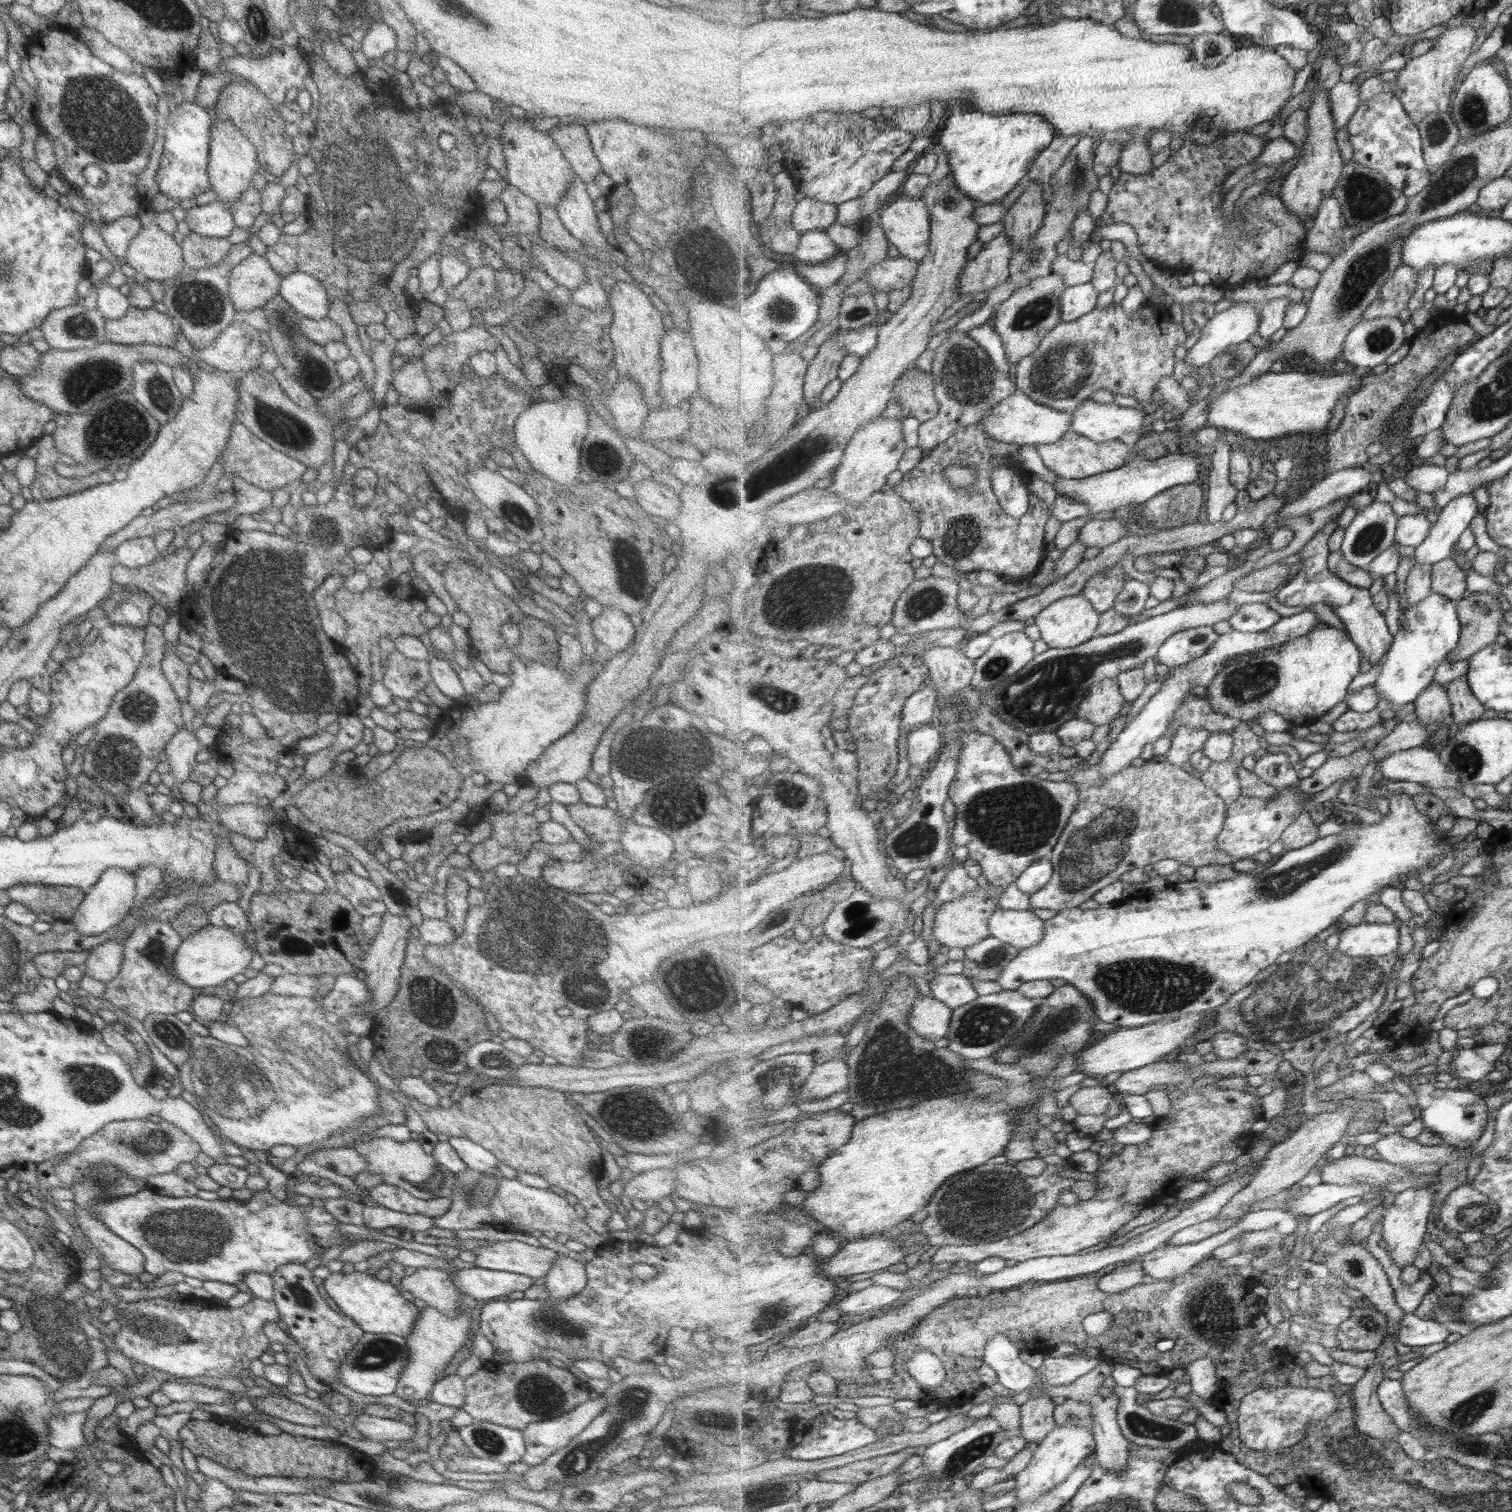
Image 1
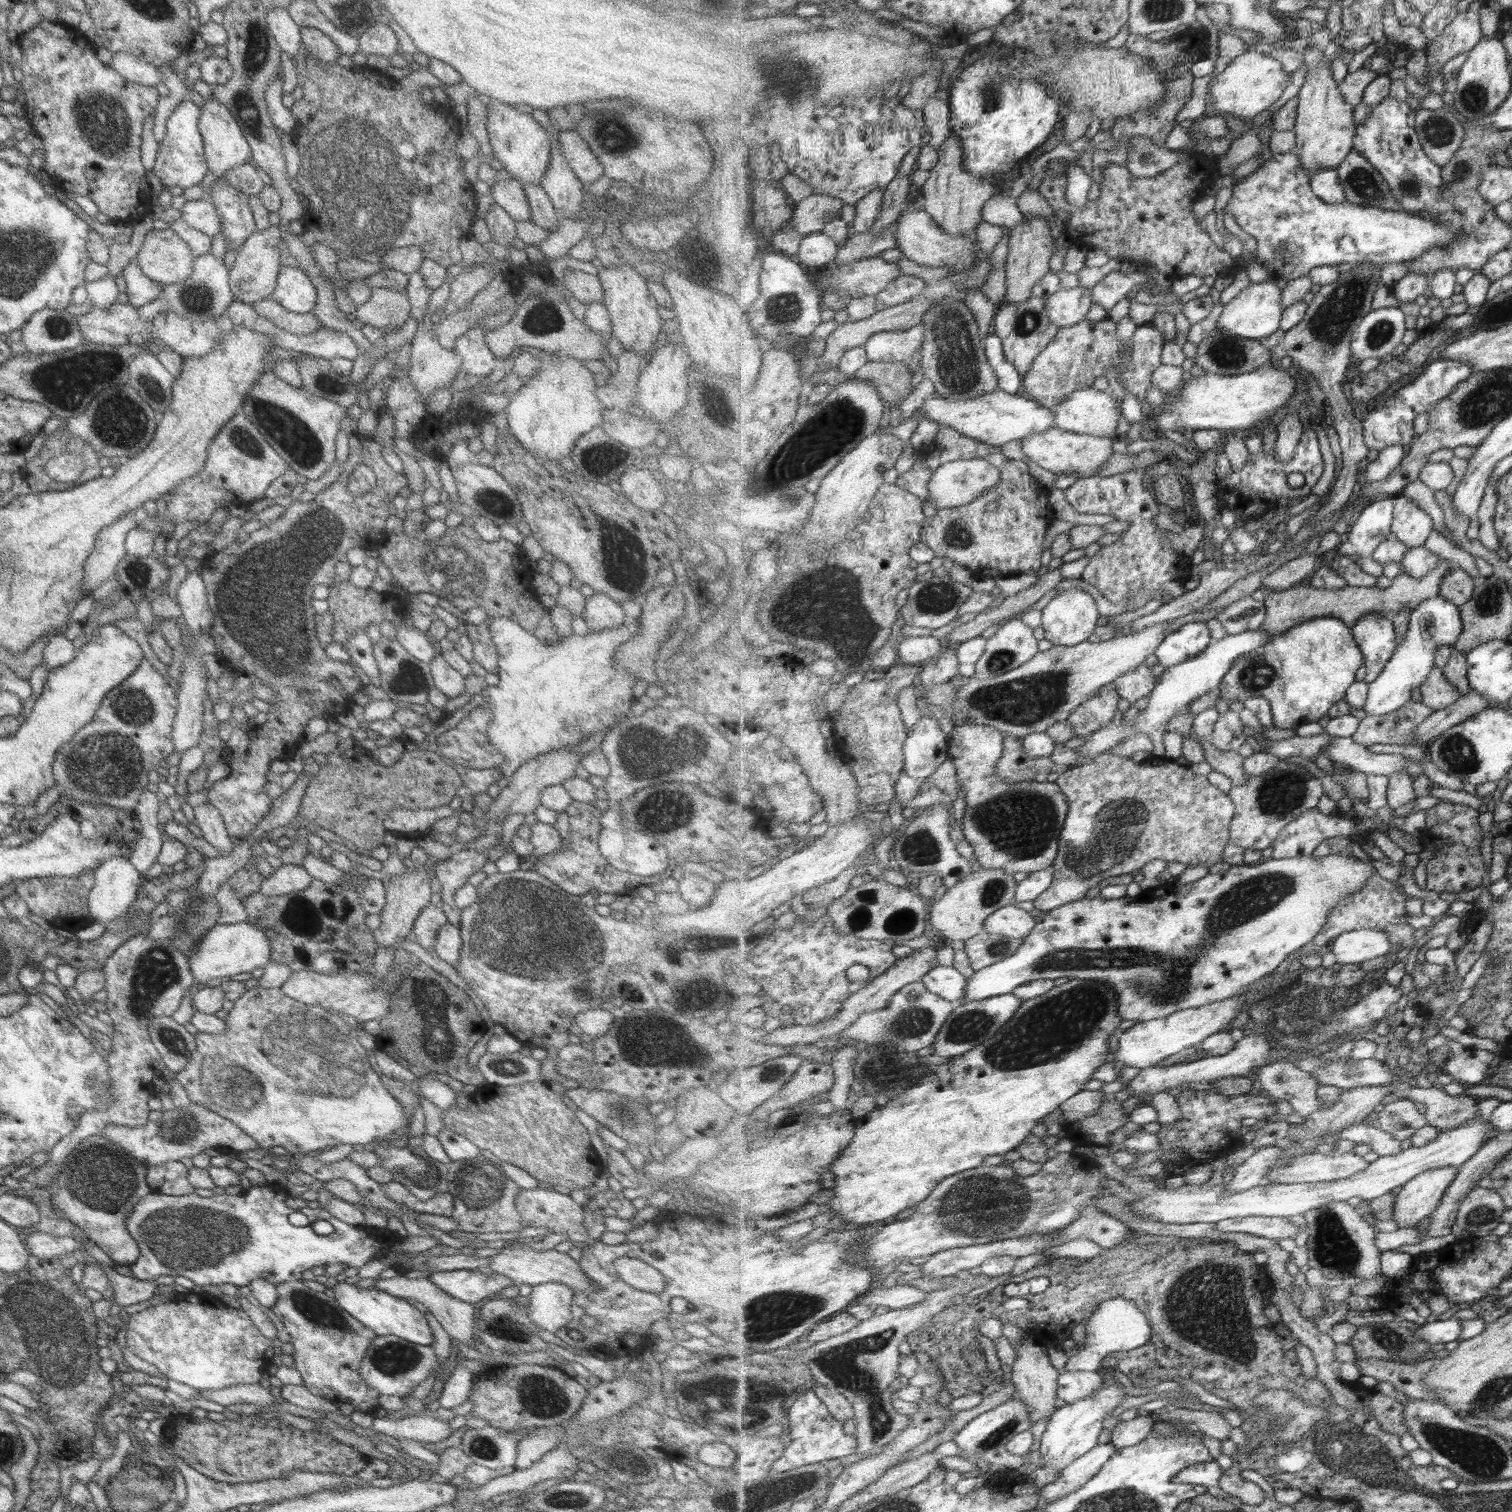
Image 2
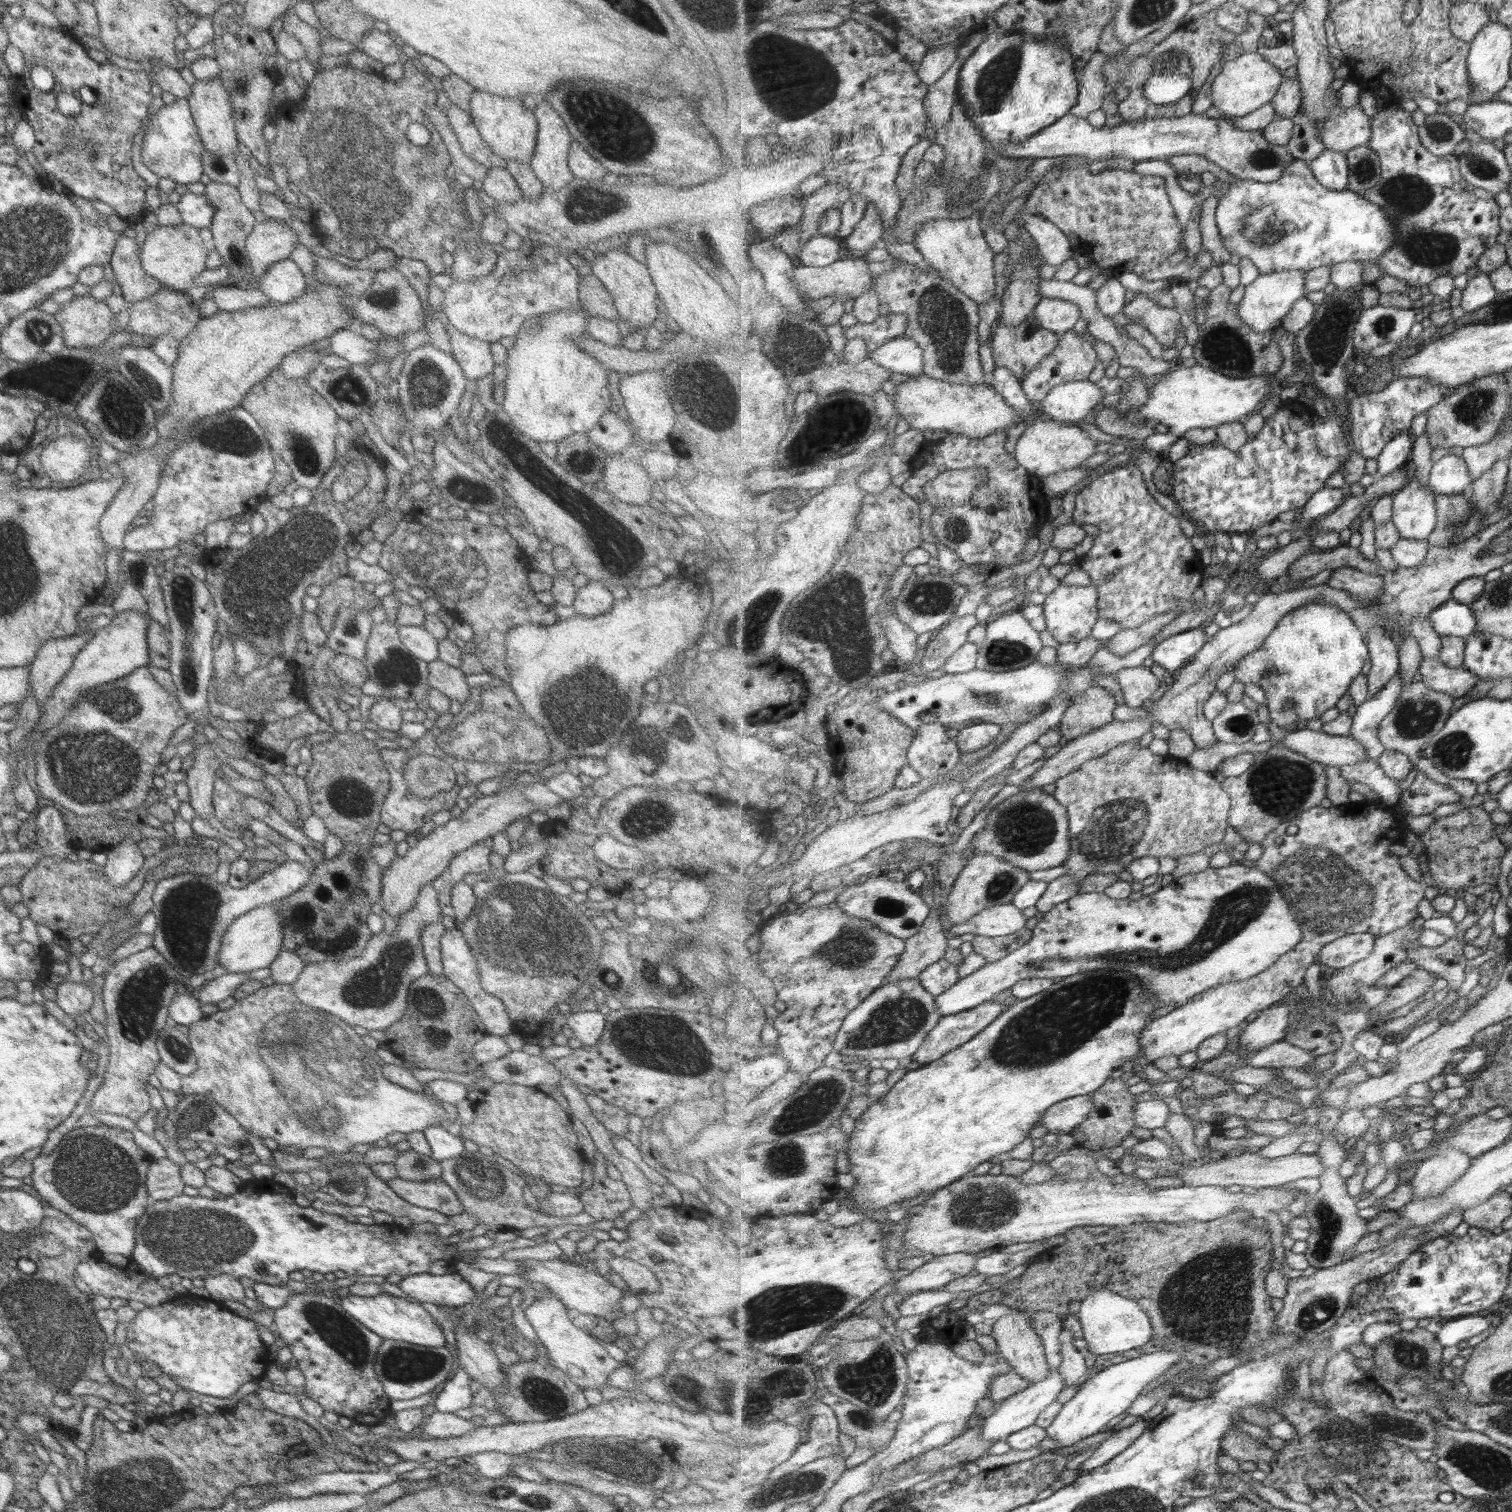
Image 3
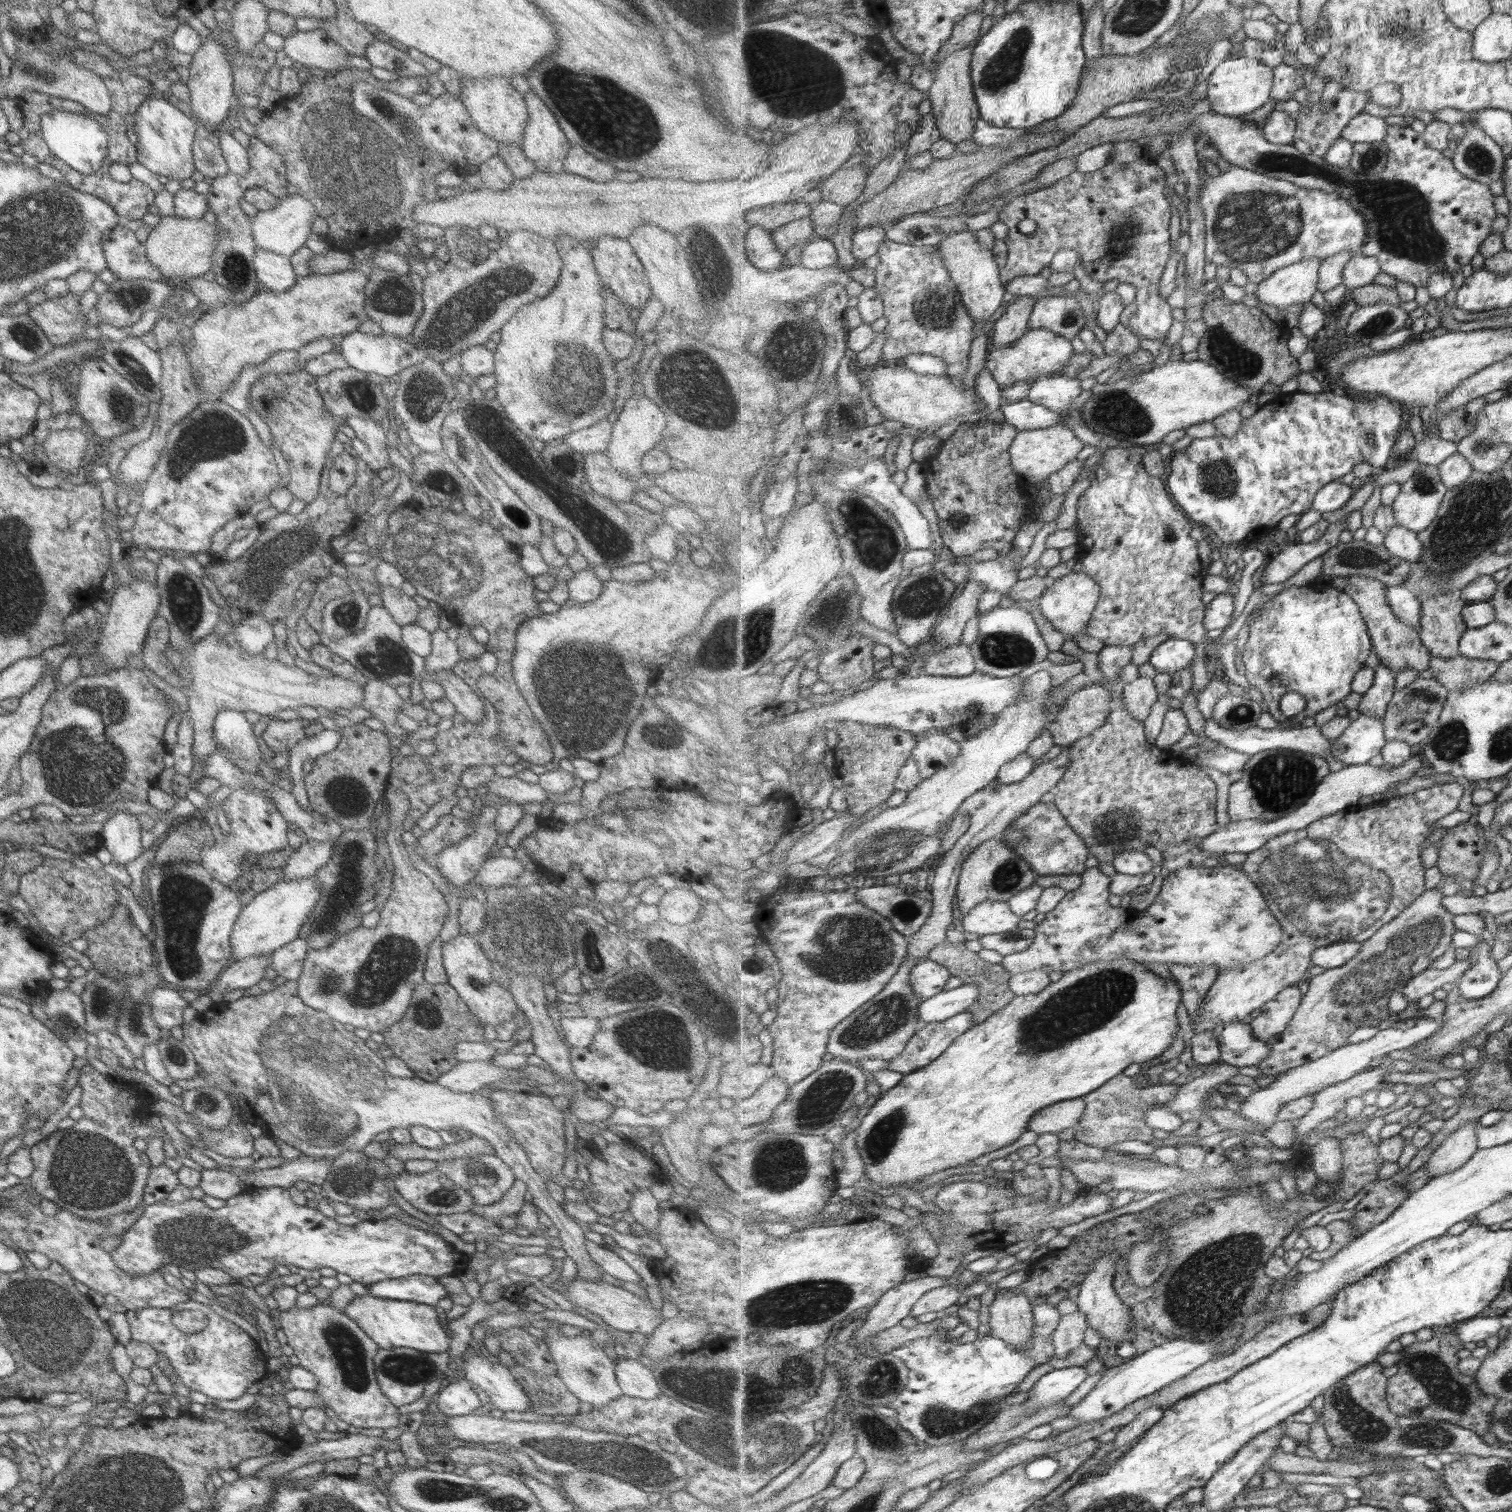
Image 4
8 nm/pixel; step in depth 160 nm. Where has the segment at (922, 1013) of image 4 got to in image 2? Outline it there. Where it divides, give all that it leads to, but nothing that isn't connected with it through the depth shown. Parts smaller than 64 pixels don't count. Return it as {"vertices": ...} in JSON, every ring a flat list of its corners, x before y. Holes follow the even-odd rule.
{"vertices":[[1321,850,1319,853,1313,854,1313,856,1307,856,1307,858,1283,858,1277,860,1271,858,1258,866,1249,866,1247,864,1242,866,1233,865,1225,874,1210,873,1205,878,1201,878,1201,880,1192,884,1180,885,1172,881,1166,887,1154,884,1146,885,1143,894,1134,898,1129,896,1121,899,1098,897,1071,902,1069,905,1047,911,1044,919,1035,926,1033,933,1024,940,1024,944,1015,954,983,970,974,971,973,975,968,979,967,995,965,995,963,1001,959,1001,959,1006,973,1001,977,1002,977,1000,987,1000,1012,994,1017,988,1028,982,1057,980,1057,978,1100,980,1108,984,1113,991,1117,992,1117,996,1120,996,1120,1017,1125,1020,1135,1020,1135,1022,1139,1023,1165,1018,1181,1010,1200,1008,1201,1006,1221,1002,1235,995,1241,995,1247,990,1249,984,1253,984,1259,978,1261,979,1263,976,1271,974,1283,962,1287,961,1289,956,1309,945,1309,942,1312,942,1321,933,1321,929,1328,922,1329,910,1337,907,1343,899,1349,898,1349,895,1361,891,1365,887,1365,882,1373,877,1373,873,1375,873,1375,866,1371,862,1365,862,1365,860,1361,860,1361,858,1357,858,1354,855,1353,858,1347,858,1347,855,1339,853,1326,854]]}

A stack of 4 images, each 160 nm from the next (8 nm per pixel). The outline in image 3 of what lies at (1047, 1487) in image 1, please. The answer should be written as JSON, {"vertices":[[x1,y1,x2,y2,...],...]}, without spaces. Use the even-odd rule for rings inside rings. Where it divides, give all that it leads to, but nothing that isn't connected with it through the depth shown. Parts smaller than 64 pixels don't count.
{"vertices":[[1157,1352,1157,1354,1145,1354,1143,1357,1121,1362,1099,1371,1079,1388,1078,1393,1070,1401,1064,1404,1057,1420,1047,1429,1048,1436,1058,1440,1064,1446,1071,1446,1083,1438,1099,1434,1115,1416,1127,1413,1139,1396,1144,1394,1147,1386,1152,1385,1165,1372,1169,1372,1173,1366,1177,1366,1177,1362,1181,1360,1183,1358,1177,1352]]}

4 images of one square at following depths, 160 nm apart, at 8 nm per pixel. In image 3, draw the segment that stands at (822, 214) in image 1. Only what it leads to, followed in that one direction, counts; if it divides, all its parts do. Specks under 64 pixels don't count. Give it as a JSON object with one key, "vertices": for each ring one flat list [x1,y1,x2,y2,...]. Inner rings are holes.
{"vertices":[[826,184,804,199,804,215,799,228,803,228,803,242,821,234,820,218,824,212,840,209,852,196,852,192,841,184]]}

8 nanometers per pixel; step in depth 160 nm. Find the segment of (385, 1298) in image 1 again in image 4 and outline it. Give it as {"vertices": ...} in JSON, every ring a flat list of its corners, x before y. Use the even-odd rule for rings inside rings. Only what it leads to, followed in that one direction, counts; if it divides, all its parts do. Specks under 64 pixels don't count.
{"vertices":[[360,1295,344,1306,342,1313,356,1322,378,1349,409,1348,431,1354,448,1351,449,1337,444,1332,441,1312,435,1306]]}

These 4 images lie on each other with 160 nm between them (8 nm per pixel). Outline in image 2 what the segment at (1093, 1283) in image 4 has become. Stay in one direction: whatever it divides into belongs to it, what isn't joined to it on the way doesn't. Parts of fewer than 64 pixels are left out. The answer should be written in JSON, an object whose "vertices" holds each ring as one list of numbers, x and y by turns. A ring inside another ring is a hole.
{"vertices":[[1120,1297,1099,1302,1086,1324,1086,1338,1082,1342,1084,1348,1080,1352,1070,1354,1063,1370,1100,1372,1101,1363,1109,1354,1129,1352,1145,1346,1151,1340,1153,1328,1149,1324,1149,1318,1137,1306,1136,1302]]}

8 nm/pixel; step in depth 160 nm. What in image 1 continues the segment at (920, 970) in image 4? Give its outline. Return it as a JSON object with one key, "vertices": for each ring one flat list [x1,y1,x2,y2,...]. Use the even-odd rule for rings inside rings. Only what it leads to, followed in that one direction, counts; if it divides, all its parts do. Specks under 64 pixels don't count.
{"vertices":[[963,973,938,974,930,981,929,986,932,992,931,996,945,1003,953,1011,980,998,977,990,971,984,971,979]]}

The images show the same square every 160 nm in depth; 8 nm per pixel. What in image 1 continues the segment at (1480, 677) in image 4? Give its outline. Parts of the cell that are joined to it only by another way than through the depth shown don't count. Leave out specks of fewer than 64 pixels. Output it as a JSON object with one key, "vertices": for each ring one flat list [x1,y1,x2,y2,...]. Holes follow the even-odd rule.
{"vertices":[[1433,682,1414,701,1414,717,1431,726,1448,720,1452,715,1452,702,1446,685]]}

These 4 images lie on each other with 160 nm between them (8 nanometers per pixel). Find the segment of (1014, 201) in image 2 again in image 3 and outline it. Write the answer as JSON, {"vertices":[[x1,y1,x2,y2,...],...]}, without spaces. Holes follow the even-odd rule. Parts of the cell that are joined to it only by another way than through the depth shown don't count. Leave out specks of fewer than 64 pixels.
{"vertices":[[1021,213,1020,218,1024,218,1032,237,1043,247,1045,262,1059,266,1073,258,1075,248,1070,238,1056,224,1029,213]]}

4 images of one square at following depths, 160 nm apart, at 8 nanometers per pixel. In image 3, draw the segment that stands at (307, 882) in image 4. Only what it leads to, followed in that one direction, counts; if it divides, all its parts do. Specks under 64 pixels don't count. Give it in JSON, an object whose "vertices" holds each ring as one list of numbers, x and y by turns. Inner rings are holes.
{"vertices":[[281,901,271,905,259,906,235,918,221,938,221,946,217,950,216,965,225,972,241,974,253,972,257,968,267,968,269,963,281,951,281,923,279,923]]}

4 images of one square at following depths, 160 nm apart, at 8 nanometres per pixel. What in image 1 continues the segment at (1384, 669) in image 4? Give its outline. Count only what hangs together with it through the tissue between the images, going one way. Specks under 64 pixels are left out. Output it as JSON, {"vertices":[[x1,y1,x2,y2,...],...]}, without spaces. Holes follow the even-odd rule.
{"vertices":[[1337,514,1325,528,1319,530,1304,547,1301,547,1301,550,1298,550,1300,560,1296,564,1295,576,1285,586,1277,590,1277,602,1285,606,1313,606,1315,604,1331,606,1332,612,1346,624,1349,636,1360,647,1369,663,1371,665,1382,664,1384,662,1383,654,1389,652,1394,641,1394,636,1387,628,1385,616,1375,608,1373,596,1368,589,1357,588,1349,584,1345,579,1333,574,1328,565,1328,558,1332,553,1329,541,1332,534,1339,529,1339,518,1341,518,1341,514]]}

